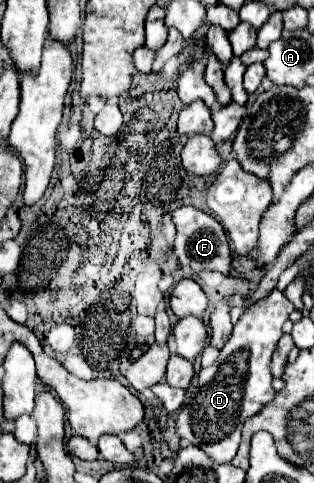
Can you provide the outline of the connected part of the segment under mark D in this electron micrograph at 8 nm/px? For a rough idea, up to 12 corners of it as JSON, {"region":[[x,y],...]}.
{"region":[[244,310],[178,412],[178,436],[226,464],[276,394],[270,358],[294,310]]}

